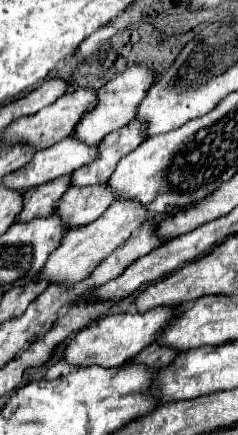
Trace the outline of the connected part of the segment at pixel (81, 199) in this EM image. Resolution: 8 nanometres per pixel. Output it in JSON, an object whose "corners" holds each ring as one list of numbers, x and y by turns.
{"corners":[[87,186,87,188,69,188,63,198,59,200,59,206,55,208,55,214,63,222,65,232,77,226,85,226,93,222,107,206,111,204,111,196,103,192,101,186]]}

